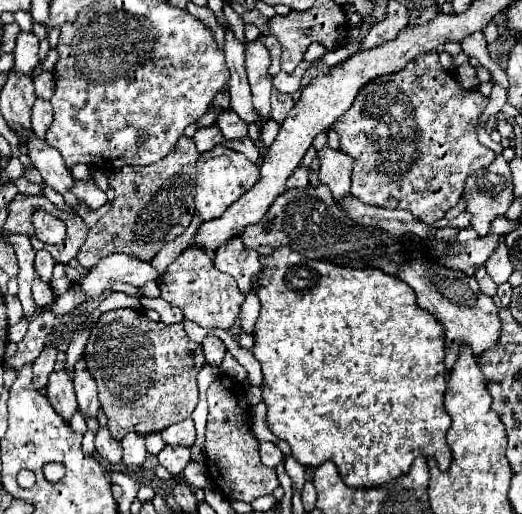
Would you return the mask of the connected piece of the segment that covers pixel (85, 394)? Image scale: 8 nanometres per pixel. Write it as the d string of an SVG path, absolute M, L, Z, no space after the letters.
M85 354L75 362L75 368L73 368L73 386L75 386L79 410L85 416L95 416L97 410L101 408L101 404L97 400L97 384L95 384L95 380L91 378L91 374L87 370L87 358L85 358Z

